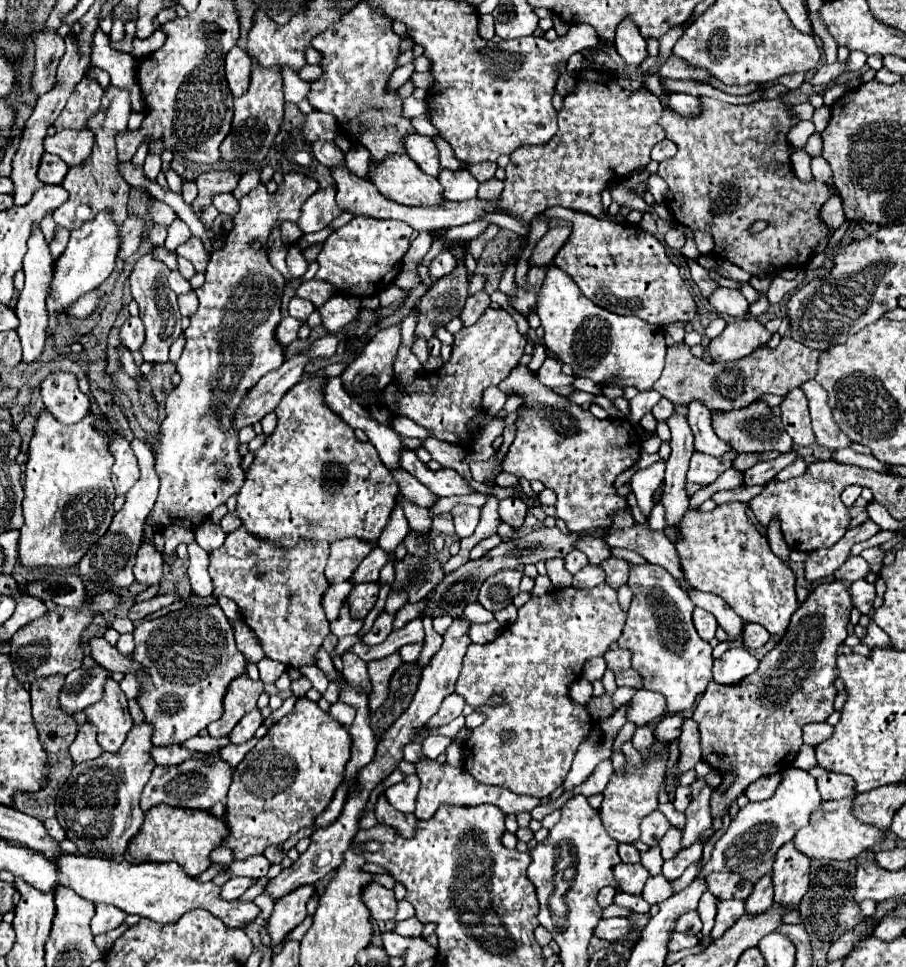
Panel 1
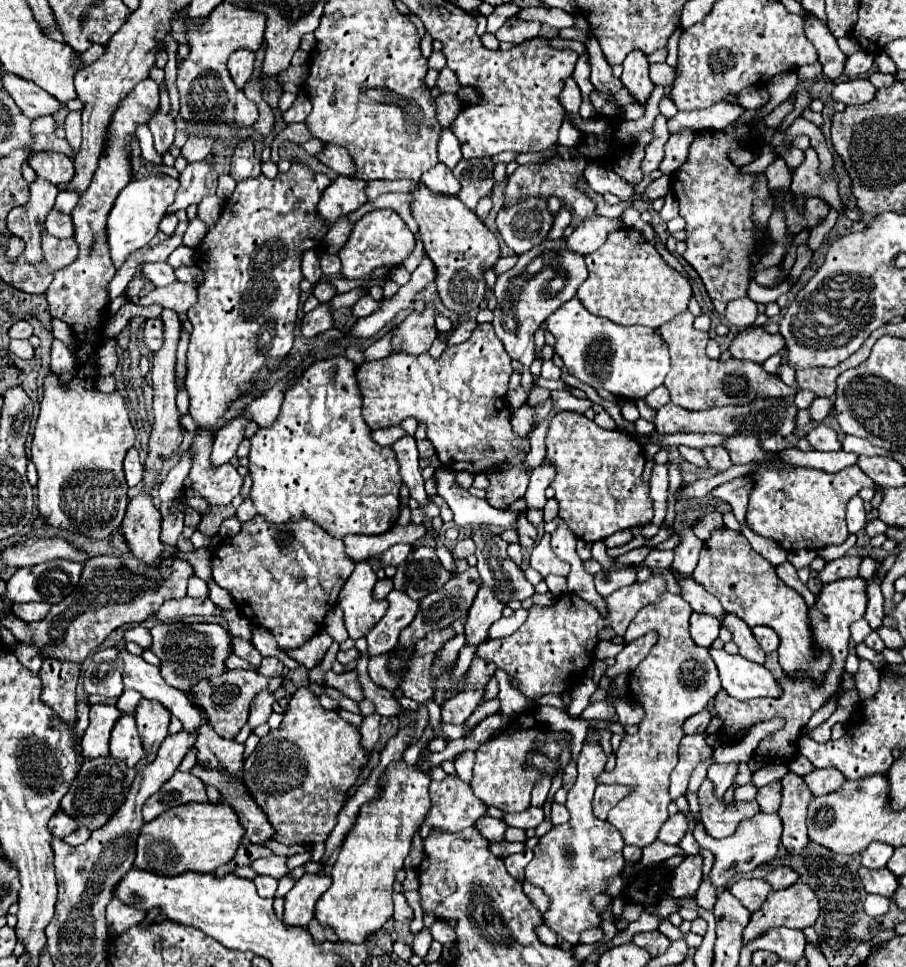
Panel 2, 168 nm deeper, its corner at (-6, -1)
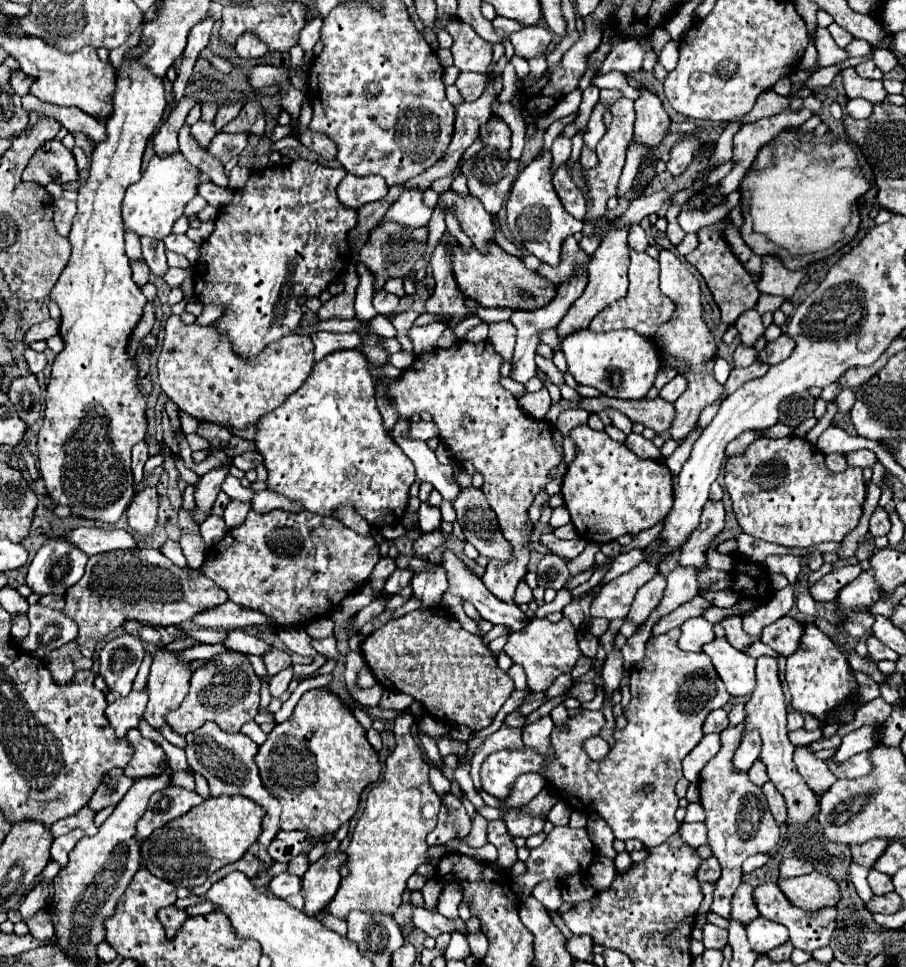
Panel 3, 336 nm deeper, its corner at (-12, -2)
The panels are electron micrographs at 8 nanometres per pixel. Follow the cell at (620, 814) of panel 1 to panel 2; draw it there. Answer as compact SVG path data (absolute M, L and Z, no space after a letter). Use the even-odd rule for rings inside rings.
M664 591L658 601L638 611L623 636L624 641L629 643L644 633L658 633L658 643L628 679L630 697L646 709L646 717L638 725L636 735L626 735L622 739L614 771L604 771L598 777L600 783L620 783L630 787L630 793L608 813L608 823L620 831L626 845L646 847L656 841L658 829L668 819L666 807L672 801L668 785L670 773L678 763L678 745L684 737L682 723L690 715L706 709L710 699L714 699L720 691L718 669L710 659L708 649L694 645L690 639L690 615L690 605L680 595Z

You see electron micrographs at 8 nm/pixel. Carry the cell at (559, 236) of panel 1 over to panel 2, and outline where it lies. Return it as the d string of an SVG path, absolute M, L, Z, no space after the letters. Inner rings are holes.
M608 217L584 219L572 231L572 235L566 237L566 245L570 247L570 251L578 251L580 255L588 255L588 253L596 251L606 241L608 233L612 233L614 229L620 229L620 223L614 219L608 219Z

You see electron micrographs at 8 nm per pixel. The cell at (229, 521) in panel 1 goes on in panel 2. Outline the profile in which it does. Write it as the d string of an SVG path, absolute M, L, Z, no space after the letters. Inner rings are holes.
M246 499L246 501L236 509L236 517L240 519L240 523L246 523L246 521L248 521L250 517L254 517L254 515L256 515L256 511L254 511L250 499Z

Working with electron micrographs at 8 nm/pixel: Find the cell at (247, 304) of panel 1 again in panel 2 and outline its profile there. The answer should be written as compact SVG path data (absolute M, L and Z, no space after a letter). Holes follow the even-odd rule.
M292 163L288 173L278 173L276 179L268 179L264 175L254 179L244 179L236 185L232 197L224 203L224 211L214 227L208 229L204 241L196 253L196 265L204 271L204 281L198 285L198 303L188 309L188 319L194 327L190 345L188 345L188 375L186 375L186 391L190 395L188 415L196 421L198 431L194 441L190 443L192 467L190 467L190 487L186 493L198 493L206 499L208 505L228 505L240 491L244 479L238 475L236 467L224 463L222 467L214 467L210 463L210 451L214 443L214 427L220 417L238 401L244 393L238 385L250 383L258 371L266 367L270 359L284 359L294 341L294 325L296 325L296 309L300 287L298 283L304 279L300 271L300 257L306 249L322 245L326 229L316 217L316 203L322 197L324 187L330 185L326 175L314 173L304 163Z

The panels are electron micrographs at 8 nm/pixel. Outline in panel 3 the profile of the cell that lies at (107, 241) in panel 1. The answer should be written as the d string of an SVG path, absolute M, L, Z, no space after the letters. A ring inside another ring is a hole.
M180 152L158 156L154 154L148 162L142 178L126 190L122 208L124 208L124 228L132 228L138 236L150 236L156 240L164 240L172 232L174 222L184 214L184 206L190 198L198 194L200 186L200 170L192 166Z

